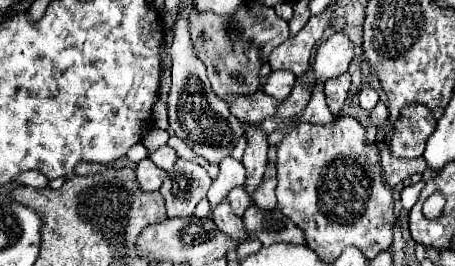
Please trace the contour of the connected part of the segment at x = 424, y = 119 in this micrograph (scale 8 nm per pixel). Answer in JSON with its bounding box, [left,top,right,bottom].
[389,104,435,158]

